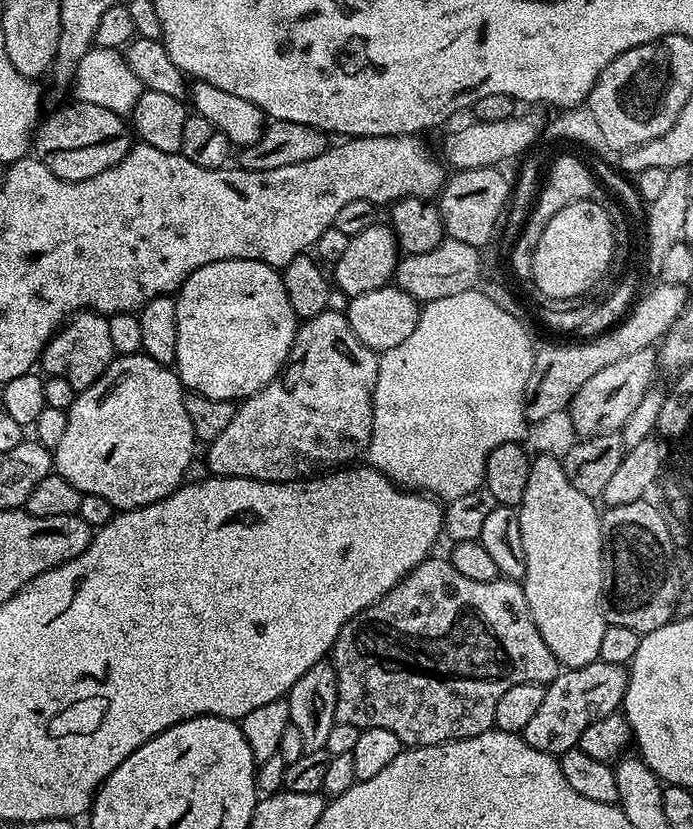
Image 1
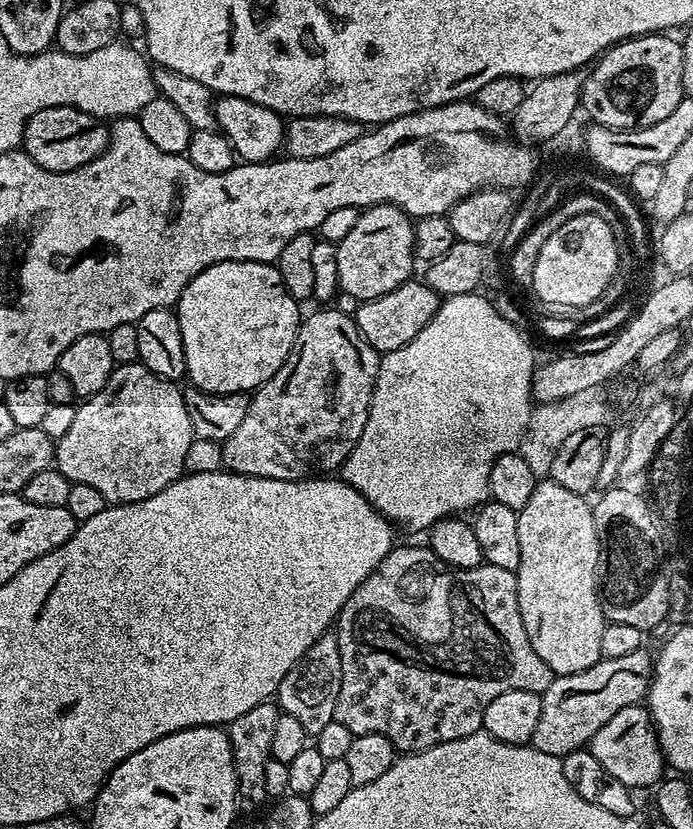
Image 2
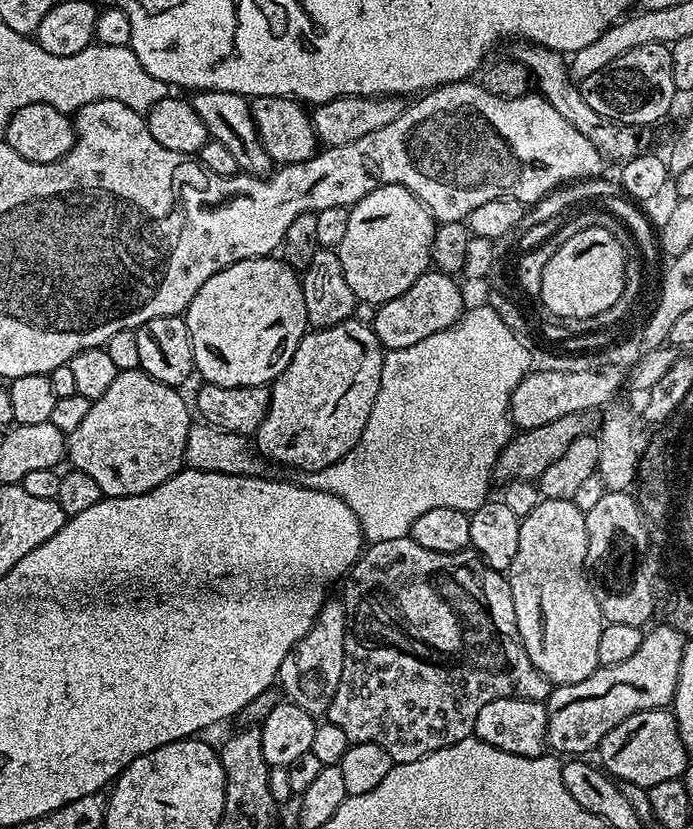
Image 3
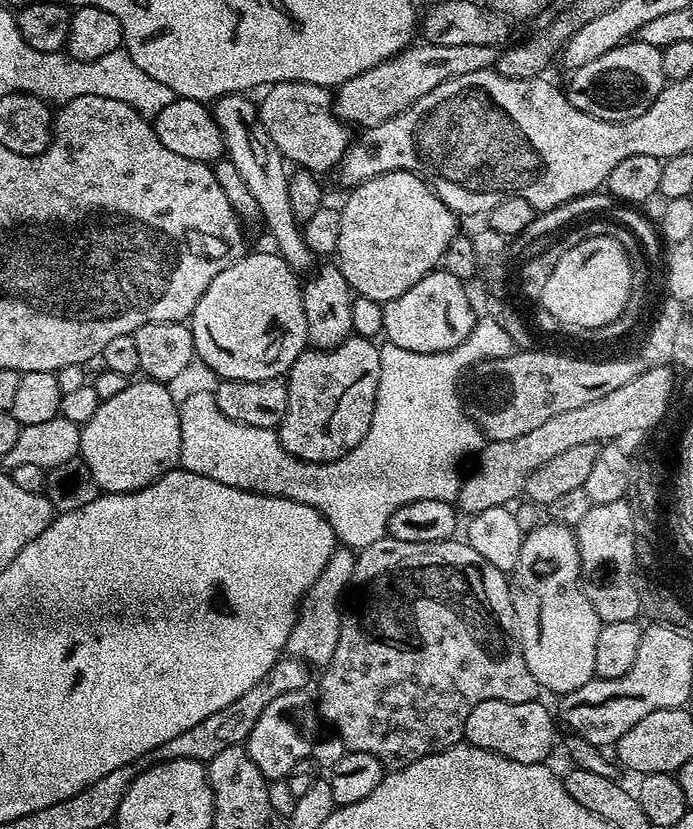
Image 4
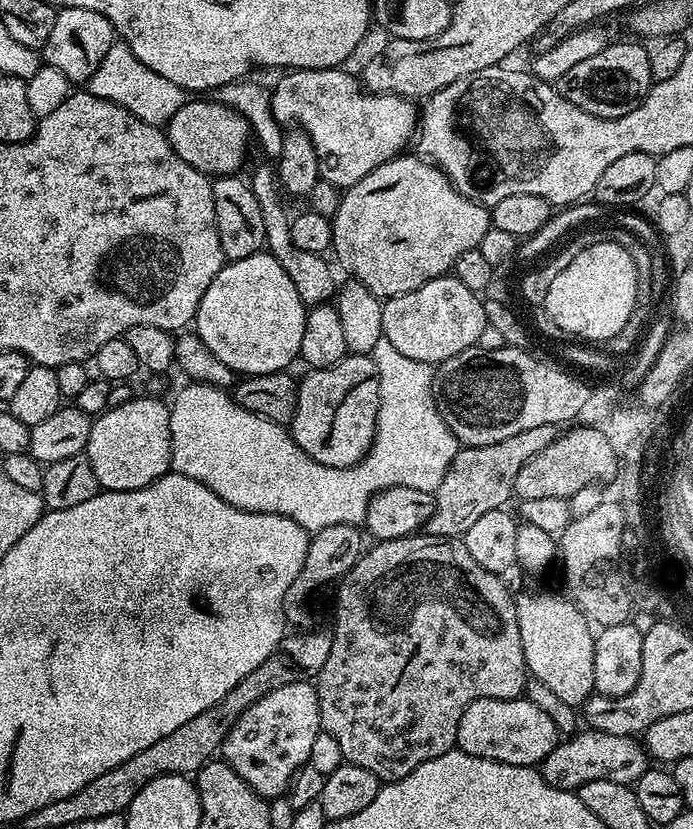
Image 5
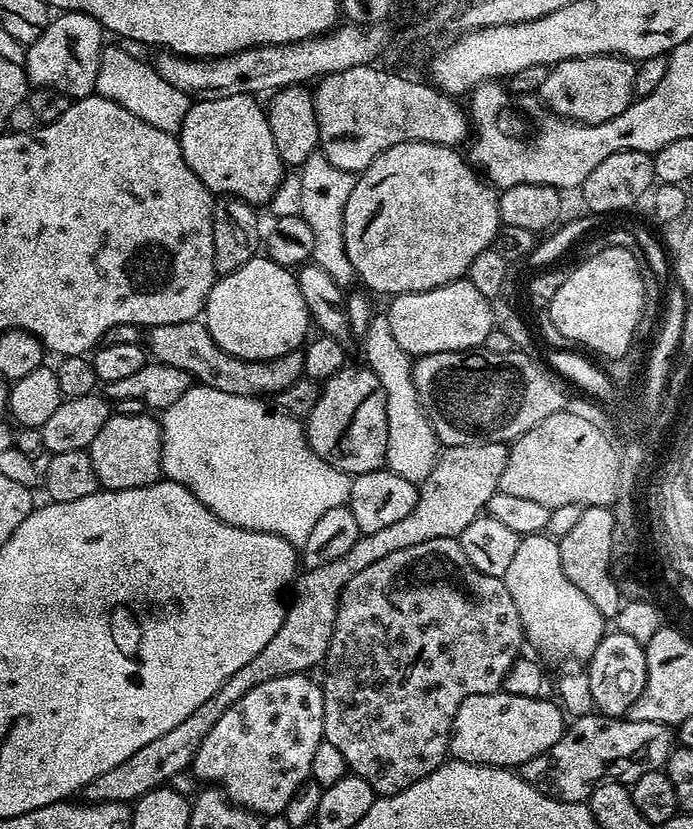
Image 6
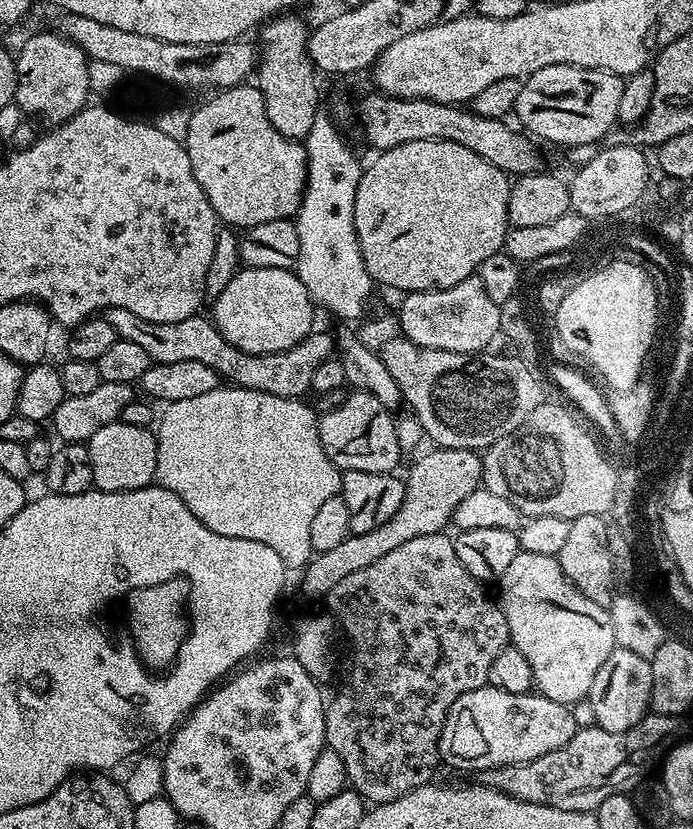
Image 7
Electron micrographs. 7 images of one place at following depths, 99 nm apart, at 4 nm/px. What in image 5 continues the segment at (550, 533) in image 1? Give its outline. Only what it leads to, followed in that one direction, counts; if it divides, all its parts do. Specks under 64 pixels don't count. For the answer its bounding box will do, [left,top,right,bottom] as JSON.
[516,592,594,706]

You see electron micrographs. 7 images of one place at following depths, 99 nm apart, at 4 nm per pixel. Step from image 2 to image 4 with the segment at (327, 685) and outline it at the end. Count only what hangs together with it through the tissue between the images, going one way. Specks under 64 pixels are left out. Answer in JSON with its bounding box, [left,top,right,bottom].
[286,546,357,670]

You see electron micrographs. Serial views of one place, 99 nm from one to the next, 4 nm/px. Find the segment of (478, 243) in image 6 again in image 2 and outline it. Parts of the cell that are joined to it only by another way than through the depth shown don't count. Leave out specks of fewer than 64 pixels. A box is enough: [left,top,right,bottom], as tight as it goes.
[336,204,416,302]

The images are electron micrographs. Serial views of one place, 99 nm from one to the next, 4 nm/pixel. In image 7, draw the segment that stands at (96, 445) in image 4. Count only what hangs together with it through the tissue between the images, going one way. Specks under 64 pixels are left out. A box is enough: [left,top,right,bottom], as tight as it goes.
[87,419,158,492]

